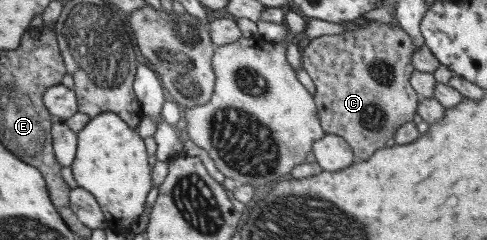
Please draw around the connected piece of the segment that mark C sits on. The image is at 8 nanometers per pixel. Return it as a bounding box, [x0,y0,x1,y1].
[300,20,419,161]

